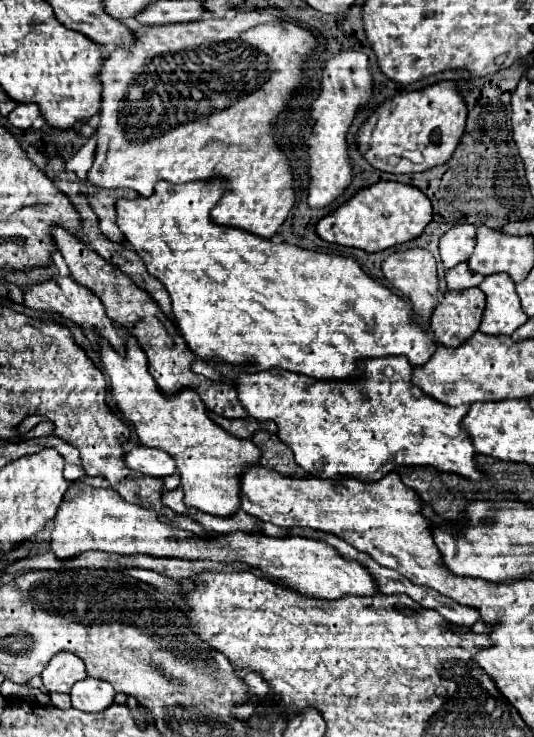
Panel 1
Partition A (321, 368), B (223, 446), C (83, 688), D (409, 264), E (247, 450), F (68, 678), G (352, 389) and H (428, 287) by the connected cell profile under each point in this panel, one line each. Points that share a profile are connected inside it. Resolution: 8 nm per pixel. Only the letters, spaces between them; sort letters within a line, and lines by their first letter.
A
B E
C
D H
F
G

